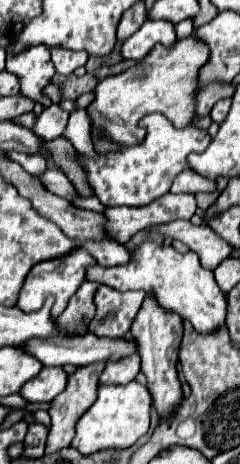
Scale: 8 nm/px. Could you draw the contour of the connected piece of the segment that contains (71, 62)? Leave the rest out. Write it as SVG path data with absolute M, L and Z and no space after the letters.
M52 49L52 63L56 67L56 71L60 75L70 75L74 73L74 69L86 65L86 59L88 59L88 53L84 51L64 51L64 49Z

